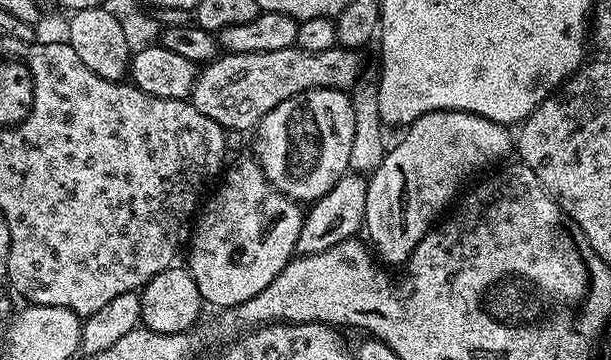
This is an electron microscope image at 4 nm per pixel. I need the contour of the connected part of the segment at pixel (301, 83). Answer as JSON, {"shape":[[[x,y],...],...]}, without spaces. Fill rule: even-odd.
{"shape":[[[299,47],[282,51],[224,53],[197,72],[190,100],[195,109],[214,119],[214,123],[226,131],[252,131],[269,111],[278,107],[278,103],[294,95],[311,89],[351,90],[351,85],[364,69],[360,56],[357,50],[343,47],[317,53],[305,53]]]}

